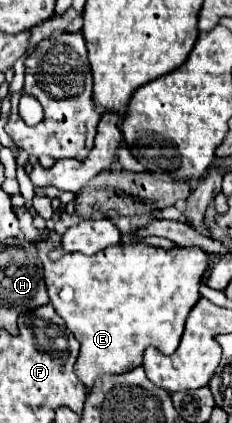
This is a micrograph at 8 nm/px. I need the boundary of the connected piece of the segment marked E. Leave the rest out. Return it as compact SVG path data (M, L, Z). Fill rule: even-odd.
M51 230L51 238L47 242L39 242L37 248L43 262L51 304L55 306L57 314L65 320L67 328L81 342L79 362L75 368L77 368L79 380L87 386L87 390L91 390L91 386L95 384L95 378L101 374L123 374L127 370L141 366L143 352L147 346L155 346L163 354L173 354L185 330L187 314L201 298L199 284L209 268L207 252L197 246L165 250L165 248L137 242L137 244L109 246L107 250L101 250L95 256L65 254L61 260L51 262L47 254L51 248L59 246L59 238L61 236L55 230Z

